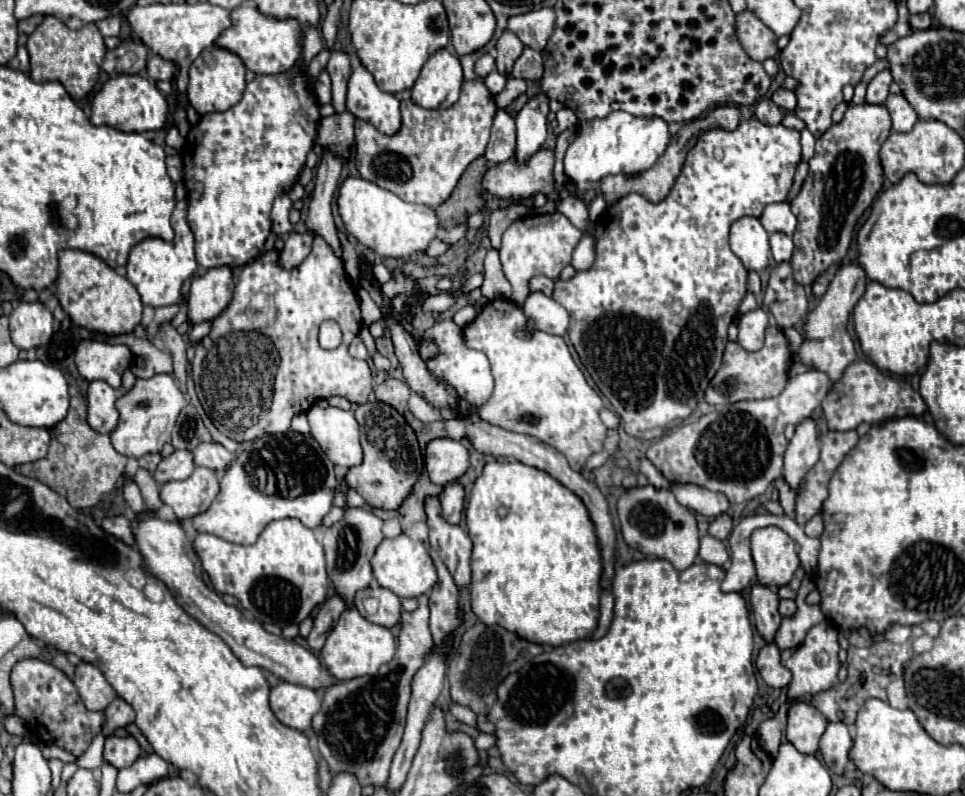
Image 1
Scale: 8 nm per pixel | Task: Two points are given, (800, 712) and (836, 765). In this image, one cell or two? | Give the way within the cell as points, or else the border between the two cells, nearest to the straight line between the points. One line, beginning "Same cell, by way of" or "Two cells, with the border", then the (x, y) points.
Two cells, with the border (819, 752), (820, 737), (822, 737), (824, 731), (826, 731), (826, 727), (828, 726), (829, 722)

